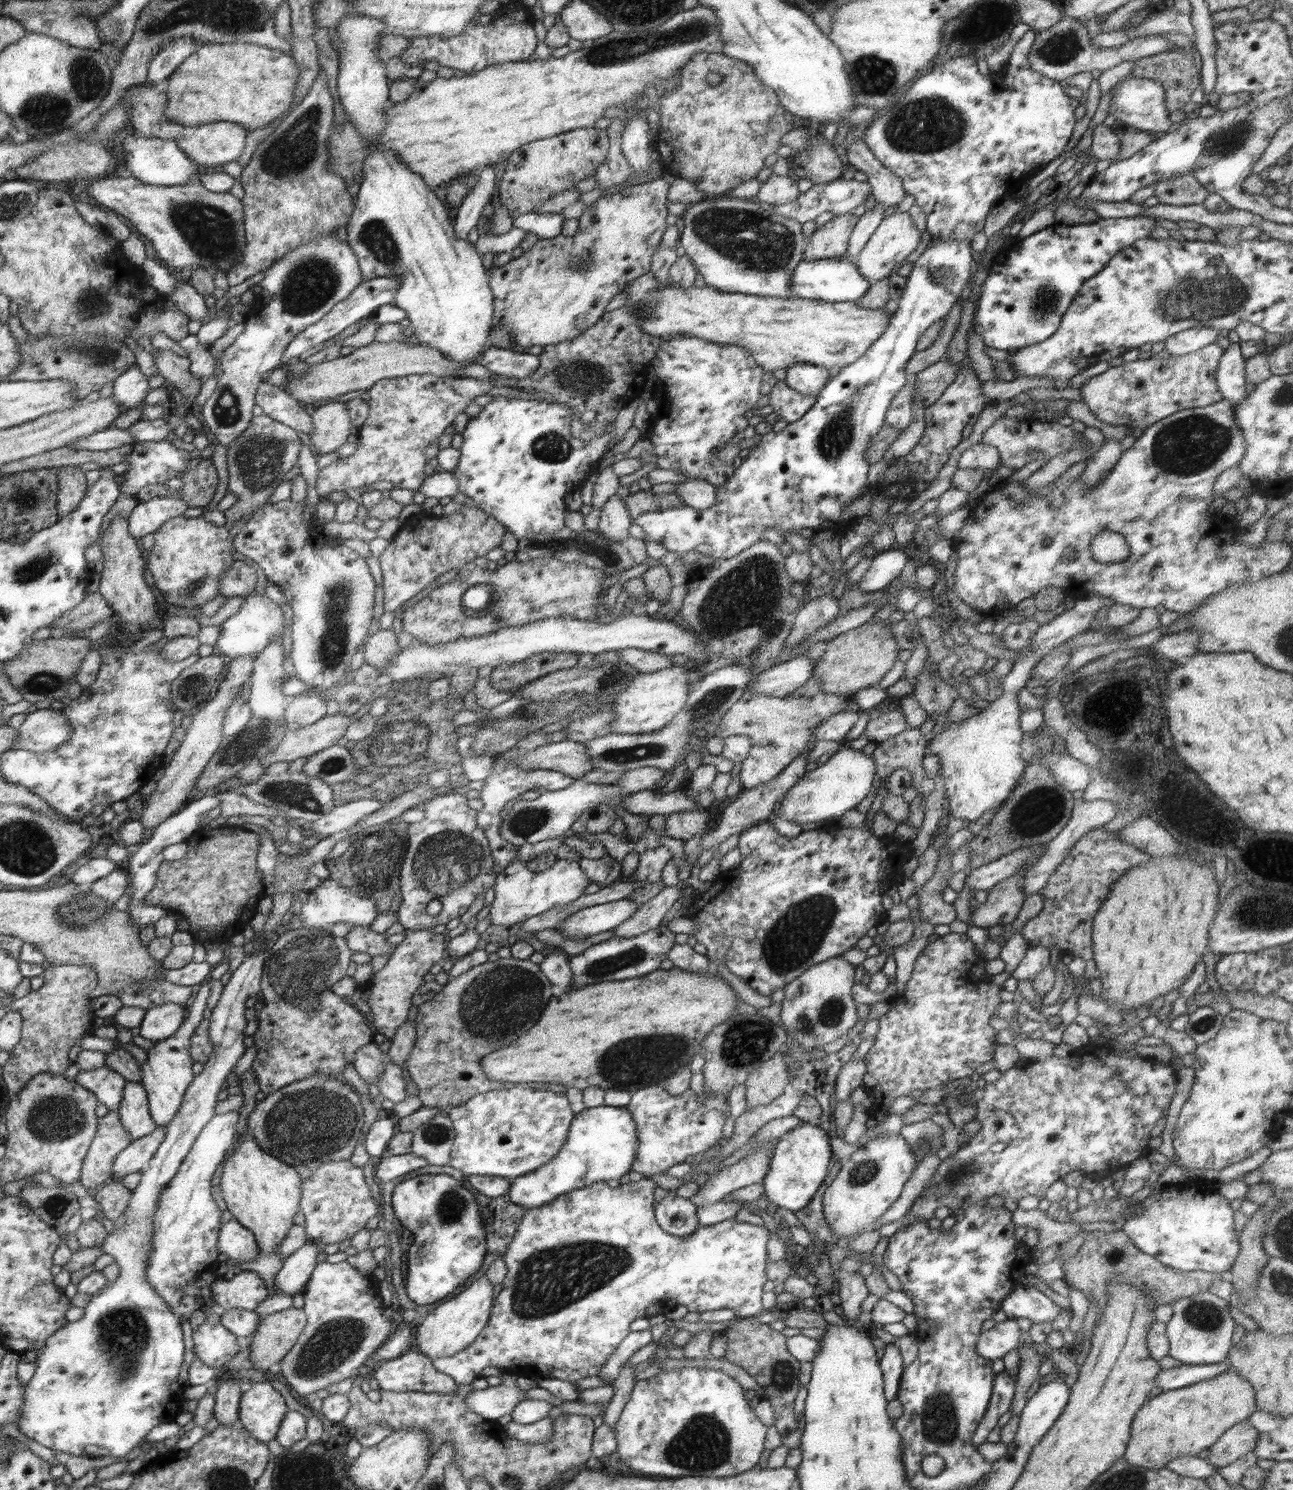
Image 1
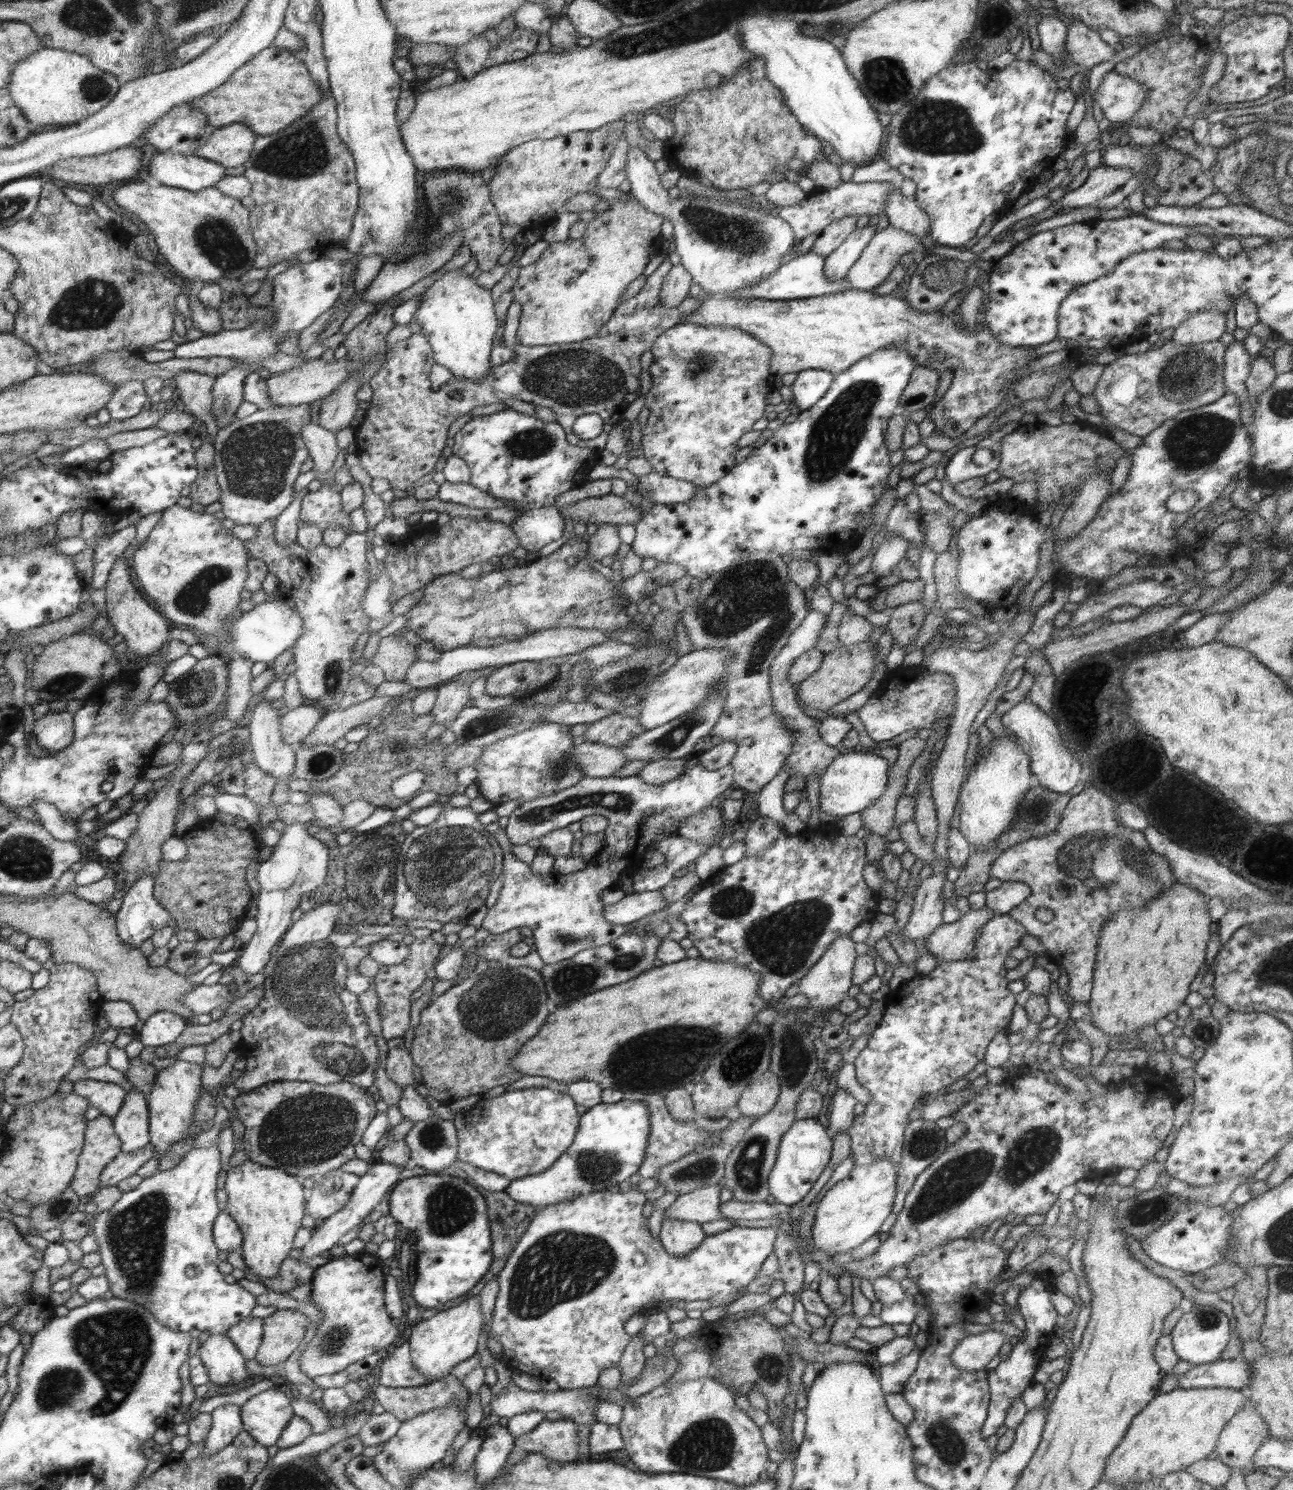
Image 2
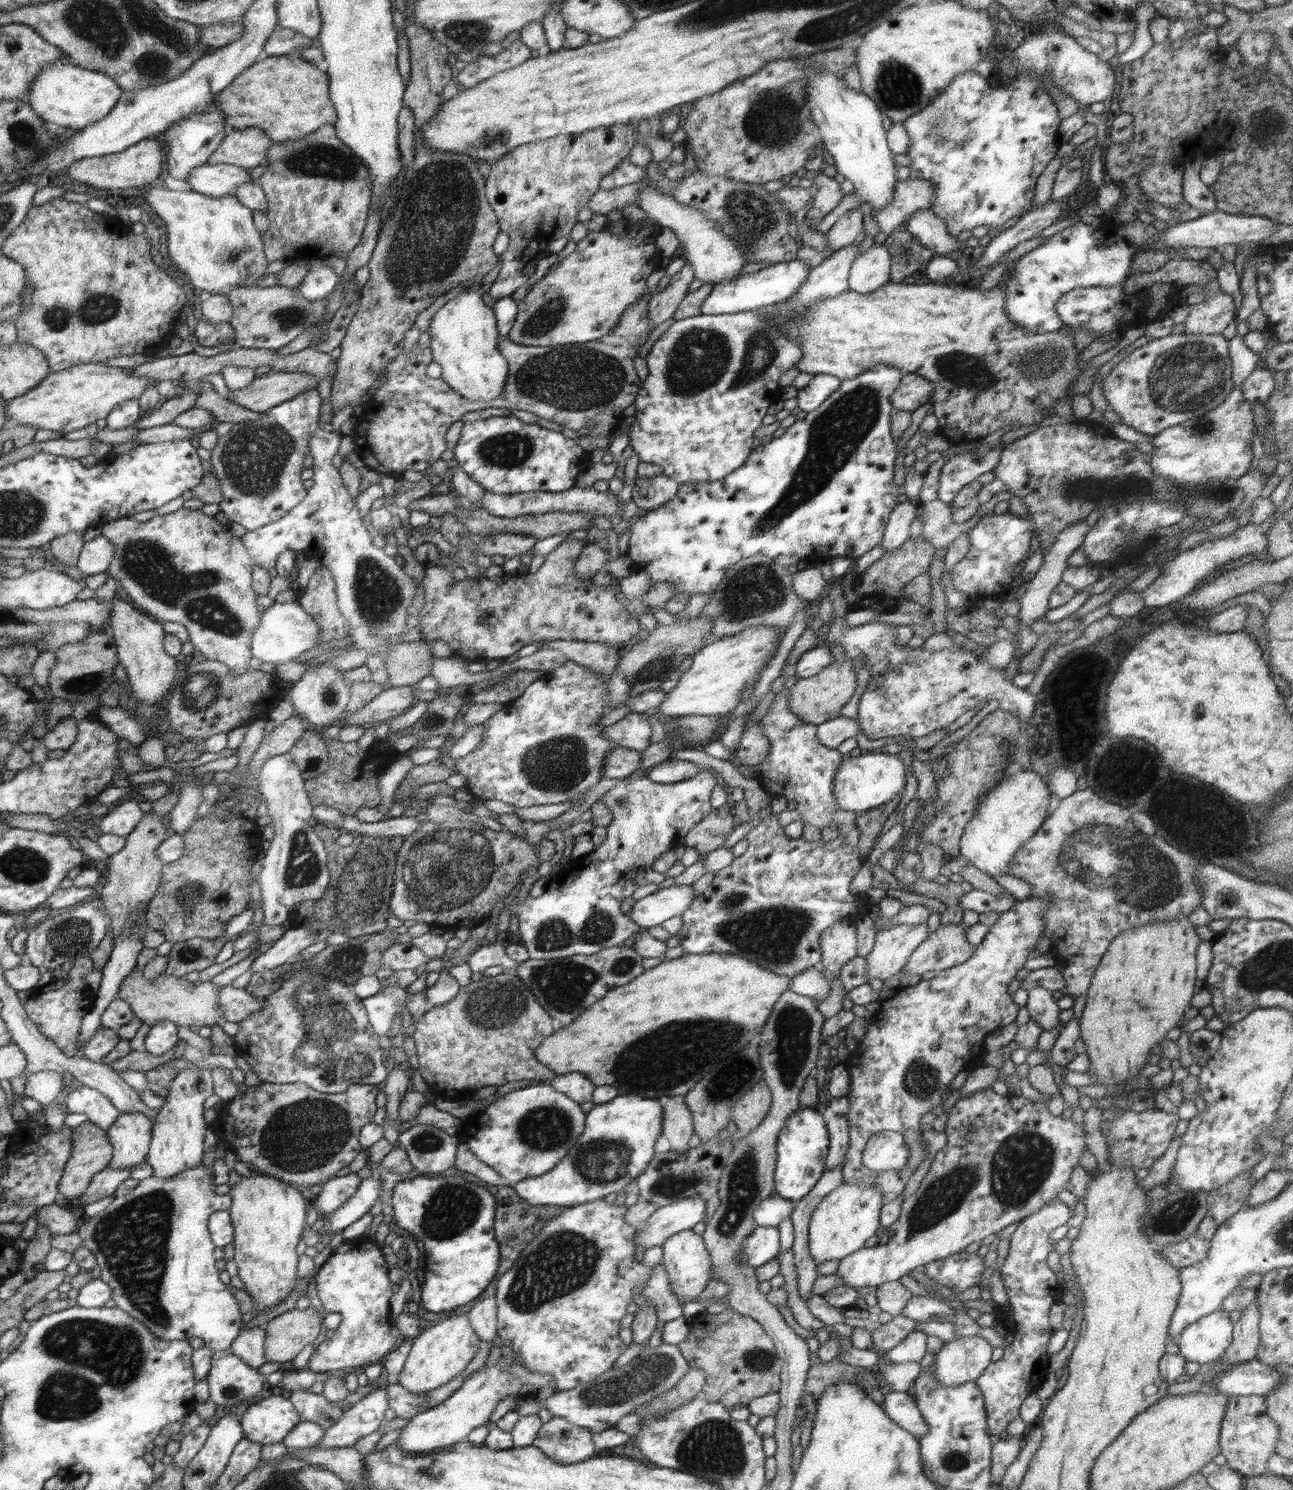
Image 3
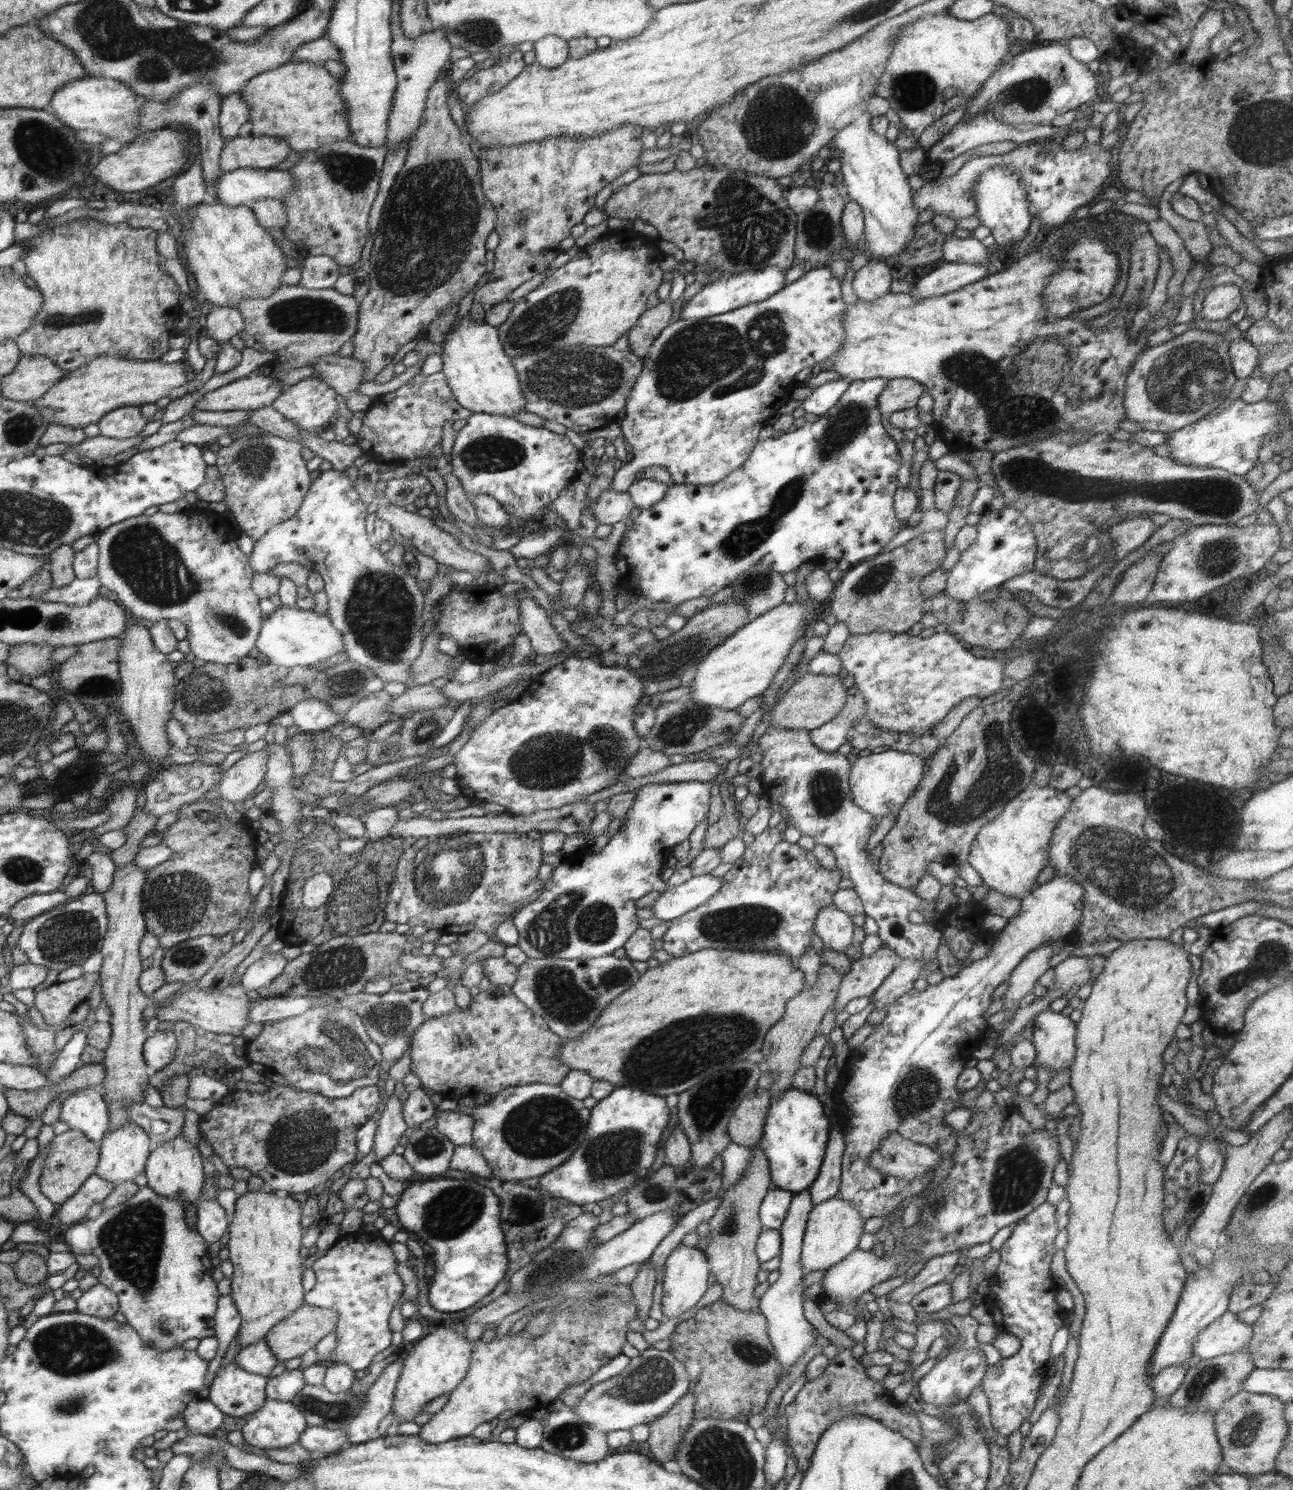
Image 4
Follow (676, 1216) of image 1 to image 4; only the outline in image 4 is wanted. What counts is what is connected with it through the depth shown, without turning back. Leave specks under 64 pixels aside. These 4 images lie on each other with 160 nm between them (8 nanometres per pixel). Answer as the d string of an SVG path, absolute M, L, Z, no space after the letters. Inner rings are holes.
M677 1245L666 1259L663 1284L664 1297L661 1300L664 1321L680 1318L685 1312L695 1308L707 1291L708 1276L711 1273L708 1257L697 1247Z

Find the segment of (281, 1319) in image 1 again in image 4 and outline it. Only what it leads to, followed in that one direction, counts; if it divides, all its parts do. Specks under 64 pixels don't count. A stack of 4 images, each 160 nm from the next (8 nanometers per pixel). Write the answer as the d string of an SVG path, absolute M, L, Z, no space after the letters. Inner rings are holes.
M305 1304L290 1317L274 1325L264 1338L279 1362L304 1356L337 1328L338 1313L334 1309Z

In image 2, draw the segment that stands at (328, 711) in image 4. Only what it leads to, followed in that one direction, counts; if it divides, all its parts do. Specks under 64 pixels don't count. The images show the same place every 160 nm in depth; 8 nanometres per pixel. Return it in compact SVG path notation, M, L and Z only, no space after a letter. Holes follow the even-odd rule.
M276 519L260 525L258 533L254 539L246 541L246 546L253 558L262 559L267 564L268 572L272 572L278 577L280 582L280 593L287 598L292 598L296 602L296 608L304 622L304 633L294 646L294 656L292 662L296 666L294 676L298 682L300 694L308 700L312 700L312 705L324 707L329 710L336 707L343 700L345 692L348 689L348 674L350 674L350 658L352 650L355 650L356 640L367 632L366 626L370 615L362 609L362 598L366 594L366 589L370 580L368 576L368 563L366 562L366 538L367 534L350 534L346 540L337 548L326 547L323 543L314 547L314 549L304 549L296 541L288 545L286 549L280 547L274 541L274 526Z

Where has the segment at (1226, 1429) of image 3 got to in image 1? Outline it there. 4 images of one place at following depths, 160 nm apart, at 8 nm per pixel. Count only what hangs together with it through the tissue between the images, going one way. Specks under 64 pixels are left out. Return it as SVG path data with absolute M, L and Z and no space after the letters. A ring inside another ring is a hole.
M1238 1422L1230 1430L1226 1430L1219 1440L1210 1447L1210 1456L1206 1458L1217 1470L1242 1460L1244 1455L1254 1451L1259 1433L1250 1425L1250 1422Z

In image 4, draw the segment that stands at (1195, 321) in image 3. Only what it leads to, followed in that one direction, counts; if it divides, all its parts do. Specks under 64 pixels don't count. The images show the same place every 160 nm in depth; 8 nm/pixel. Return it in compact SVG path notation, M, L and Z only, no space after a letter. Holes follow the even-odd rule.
M1227 283L1210 288L1203 302L1204 319L1224 320L1243 302L1241 288L1234 283Z

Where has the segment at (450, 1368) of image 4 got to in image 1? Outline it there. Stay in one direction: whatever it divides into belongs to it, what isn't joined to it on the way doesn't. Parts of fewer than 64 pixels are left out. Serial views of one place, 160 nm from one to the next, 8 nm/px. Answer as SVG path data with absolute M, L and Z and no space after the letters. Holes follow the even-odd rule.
M482 1274L466 1287L456 1298L451 1298L434 1308L427 1316L419 1319L416 1325L416 1340L413 1348L417 1348L428 1358L454 1356L472 1345L481 1336L483 1329L492 1316L492 1282Z

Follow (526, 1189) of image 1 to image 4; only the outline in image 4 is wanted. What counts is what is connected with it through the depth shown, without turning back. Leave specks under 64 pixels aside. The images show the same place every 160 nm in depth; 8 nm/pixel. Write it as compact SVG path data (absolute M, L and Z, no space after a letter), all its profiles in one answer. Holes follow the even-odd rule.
M632 1086L616 1087L614 1092L599 1100L591 1109L585 1137L570 1158L554 1170L542 1175L540 1190L550 1192L552 1198L564 1198L580 1206L586 1204L584 1208L590 1208L592 1203L626 1191L633 1183L650 1173L656 1158L656 1151L662 1140L662 1132L673 1121L673 1115L667 1105L666 1097L649 1094Z

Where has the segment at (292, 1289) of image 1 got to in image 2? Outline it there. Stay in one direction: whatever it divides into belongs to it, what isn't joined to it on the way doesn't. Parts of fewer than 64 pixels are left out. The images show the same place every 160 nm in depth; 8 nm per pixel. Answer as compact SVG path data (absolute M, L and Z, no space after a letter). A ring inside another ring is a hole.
M374 1159L369 1165L369 1169L364 1175L361 1176L360 1182L357 1184L357 1188L353 1190L352 1197L350 1197L349 1204L344 1206L342 1210L339 1210L333 1217L328 1220L324 1220L320 1224L320 1228L316 1230L311 1236L310 1242L302 1249L302 1256L298 1257L298 1262L302 1262L309 1265L310 1258L318 1256L322 1252L329 1251L333 1246L336 1246L340 1242L340 1238L350 1232L350 1230L358 1227L362 1221L365 1220L375 1208L381 1204L384 1195L388 1193L399 1181L398 1176L404 1169L404 1166L396 1166L394 1164L388 1164L380 1160Z

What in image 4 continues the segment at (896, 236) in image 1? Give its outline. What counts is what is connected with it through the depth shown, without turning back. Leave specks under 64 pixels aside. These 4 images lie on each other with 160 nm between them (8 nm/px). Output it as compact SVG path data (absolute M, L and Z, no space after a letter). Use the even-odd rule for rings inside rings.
M872 259L855 273L852 280L853 290L859 300L874 302L878 297L890 292L892 286L892 266L887 262Z

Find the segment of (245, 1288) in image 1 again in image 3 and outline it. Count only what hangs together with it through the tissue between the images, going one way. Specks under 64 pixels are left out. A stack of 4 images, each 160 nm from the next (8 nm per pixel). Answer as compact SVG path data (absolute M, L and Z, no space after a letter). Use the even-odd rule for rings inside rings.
M199 1164L195 1168L190 1168L185 1172L177 1174L172 1178L156 1178L155 1176L147 1177L139 1181L138 1186L126 1194L126 1196L115 1197L114 1201L104 1208L94 1218L87 1218L86 1222L78 1228L82 1247L90 1249L96 1257L97 1264L101 1268L100 1276L104 1282L109 1283L113 1289L113 1300L116 1307L127 1312L132 1318L141 1322L144 1326L149 1327L162 1340L187 1340L187 1338L202 1338L206 1346L213 1351L231 1350L232 1344L240 1334L240 1328L244 1322L241 1321L241 1312L238 1305L238 1298L230 1293L230 1286L222 1282L223 1263L218 1259L218 1245L213 1242L212 1235L209 1231L210 1217L216 1211L227 1211L232 1204L232 1198L227 1194L216 1194L214 1192L214 1176L211 1176L209 1166Z

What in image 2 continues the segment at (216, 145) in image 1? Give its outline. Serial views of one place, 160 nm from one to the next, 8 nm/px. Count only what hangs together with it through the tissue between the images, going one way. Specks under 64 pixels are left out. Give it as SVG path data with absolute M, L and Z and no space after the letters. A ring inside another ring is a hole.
M239 123L218 127L195 154L222 163L222 166L236 168L244 165L254 153L257 137L250 127Z

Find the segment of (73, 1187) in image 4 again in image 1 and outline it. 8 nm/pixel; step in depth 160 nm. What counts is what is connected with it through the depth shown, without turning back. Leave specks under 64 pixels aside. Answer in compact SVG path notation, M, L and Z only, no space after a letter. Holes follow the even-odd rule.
M108 1111L98 1121L98 1132L85 1157L80 1184L88 1190L95 1190L111 1181L114 1161L132 1141L129 1131L121 1123L118 1111Z

